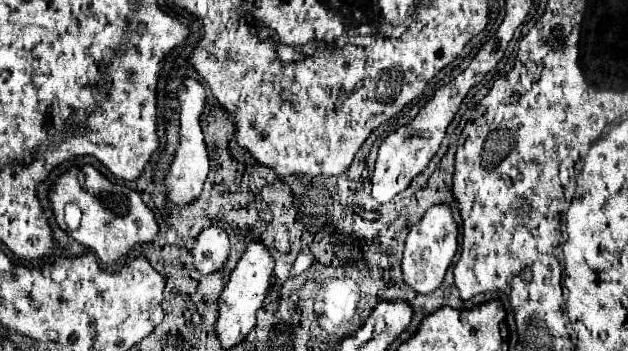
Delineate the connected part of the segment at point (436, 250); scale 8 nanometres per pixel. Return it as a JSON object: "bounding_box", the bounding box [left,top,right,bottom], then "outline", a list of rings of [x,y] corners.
{"bounding_box":[402,205,458,293],"outline":[[[448,205],[430,207],[406,237],[404,259],[402,259],[404,281],[418,293],[436,291],[456,255],[456,249],[458,249],[458,225],[454,221],[452,209]]]}

